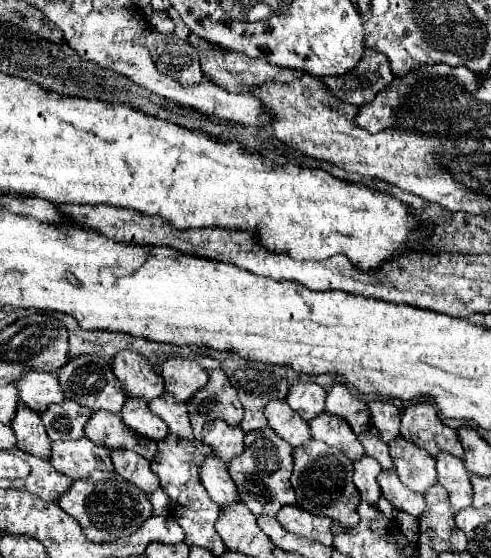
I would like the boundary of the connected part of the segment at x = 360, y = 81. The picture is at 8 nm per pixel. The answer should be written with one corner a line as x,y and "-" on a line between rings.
364,50
362,60
354,70
342,76
322,78
322,82
344,102
362,106
372,102
374,96
392,82
394,74
390,70
390,62
384,54
376,50

